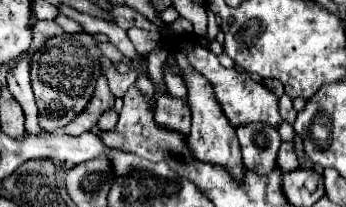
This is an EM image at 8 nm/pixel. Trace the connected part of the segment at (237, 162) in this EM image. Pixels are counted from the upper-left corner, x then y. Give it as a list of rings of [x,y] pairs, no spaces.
[[[176,54],[176,62],[184,74],[184,82],[188,88],[188,104],[192,108],[192,130],[188,134],[188,144],[194,156],[204,162],[226,166],[234,178],[244,176],[244,164],[242,164],[240,146],[238,146],[234,128],[228,122],[228,118],[224,118],[224,112],[220,110],[220,104],[216,102],[216,96],[212,94],[212,86],[208,86],[208,80],[202,74],[196,74],[196,70],[188,66],[188,58],[184,58],[184,54]]]

